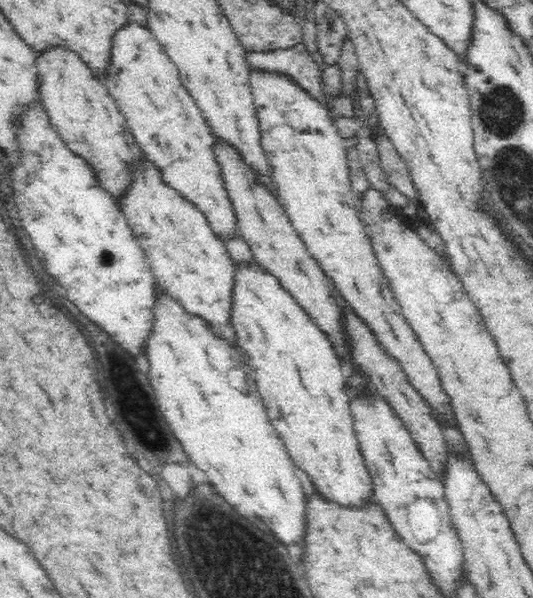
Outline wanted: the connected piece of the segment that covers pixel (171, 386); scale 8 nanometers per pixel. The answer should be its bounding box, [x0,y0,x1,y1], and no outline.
[145,290,303,544]

